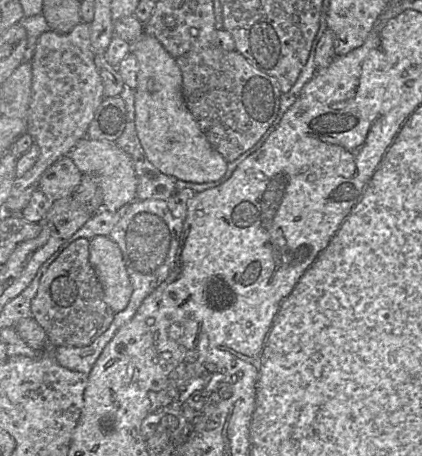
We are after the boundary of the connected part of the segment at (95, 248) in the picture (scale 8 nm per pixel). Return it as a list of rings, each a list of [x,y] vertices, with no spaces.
[[[108,236],[89,240],[89,263],[103,289],[104,301],[114,314],[123,311],[130,300],[132,285],[122,253]]]

